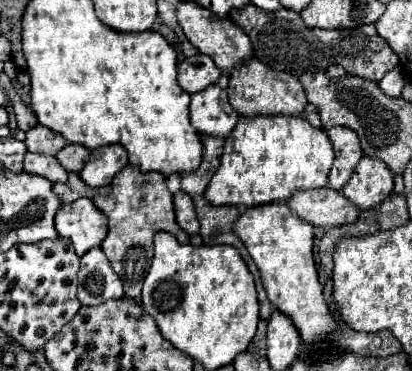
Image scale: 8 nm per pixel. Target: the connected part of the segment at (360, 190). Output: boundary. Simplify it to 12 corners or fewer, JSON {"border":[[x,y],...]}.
{"border":[[363,156],[341,192],[361,210],[393,192],[383,160]]}

